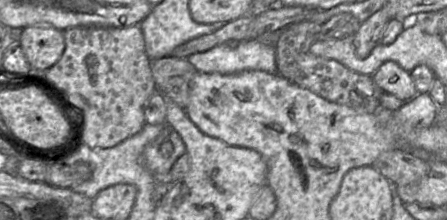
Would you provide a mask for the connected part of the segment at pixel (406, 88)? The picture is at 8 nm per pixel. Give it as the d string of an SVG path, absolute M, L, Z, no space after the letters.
M384 62L372 75L372 78L383 92L403 102L411 100L417 94L410 72L402 69L396 62Z

